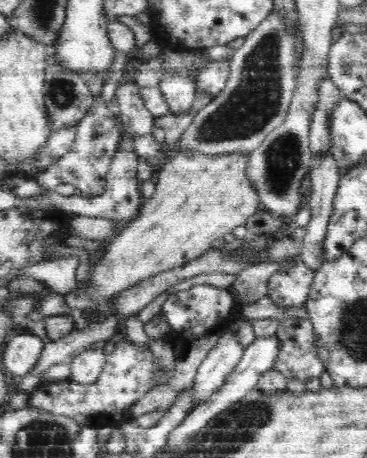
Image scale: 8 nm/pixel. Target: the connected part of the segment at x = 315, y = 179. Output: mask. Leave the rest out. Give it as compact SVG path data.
M335 157L319 161L307 176L311 182L311 195L307 207L311 209L311 218L306 226L306 234L301 239L302 248L299 261L317 271L322 265L322 241L325 239L330 213L333 211L333 199L341 179L341 171Z

